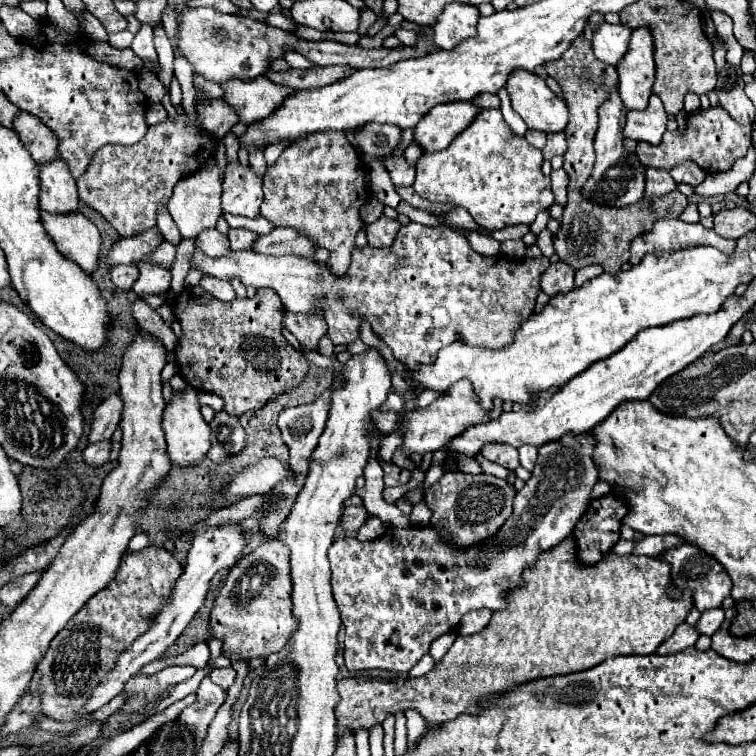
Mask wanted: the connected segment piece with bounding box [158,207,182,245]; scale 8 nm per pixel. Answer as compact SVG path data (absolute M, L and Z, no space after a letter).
M160 207L160 211L158 211L158 229L160 229L164 241L172 241L174 245L178 245L182 241L182 235L180 235L176 223L170 219L166 207Z

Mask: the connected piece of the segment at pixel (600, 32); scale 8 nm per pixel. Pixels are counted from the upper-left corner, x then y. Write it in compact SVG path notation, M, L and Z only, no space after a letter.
M610 23L600 25L594 31L594 39L592 39L596 57L616 67L622 61L622 57L628 53L630 33L632 31L628 25L610 25Z

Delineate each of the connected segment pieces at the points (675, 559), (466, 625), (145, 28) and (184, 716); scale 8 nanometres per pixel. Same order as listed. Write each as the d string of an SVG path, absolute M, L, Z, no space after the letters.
M688 543L668 549L660 557L666 563L670 563L670 567L672 567L672 589L668 589L668 593L666 593L670 599L680 599L684 591L692 591L692 603L700 613L708 611L712 607L722 607L724 597L730 595L732 581L730 581L728 573L724 571L724 567L720 567L720 563L716 563L716 559L710 559L710 555L704 555L700 549L696 549Z
M486 609L468 611L464 615L464 619L460 621L456 631L458 631L458 635L464 635L464 637L476 635L476 633L480 633L490 623L490 617L492 617L492 613L488 613Z
M142 23L140 31L136 33L134 41L132 41L132 51L150 67L156 65L158 61L158 55L156 55L156 47L154 47L154 41L152 41L152 29L150 25Z
M206 677L200 683L200 687L198 687L196 693L198 693L196 703L192 703L190 707L186 707L180 713L180 719L194 731L194 735L196 735L196 753L198 753L210 721L214 719L216 711L220 709L220 705L226 699L226 691L222 687L218 687L218 685L214 685L210 681L210 677Z

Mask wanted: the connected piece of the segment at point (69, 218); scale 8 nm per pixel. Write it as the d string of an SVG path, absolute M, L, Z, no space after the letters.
M48 211L40 213L42 225L54 239L56 249L70 261L78 263L86 273L94 273L102 249L102 237L96 225L82 213L76 215L48 215Z

